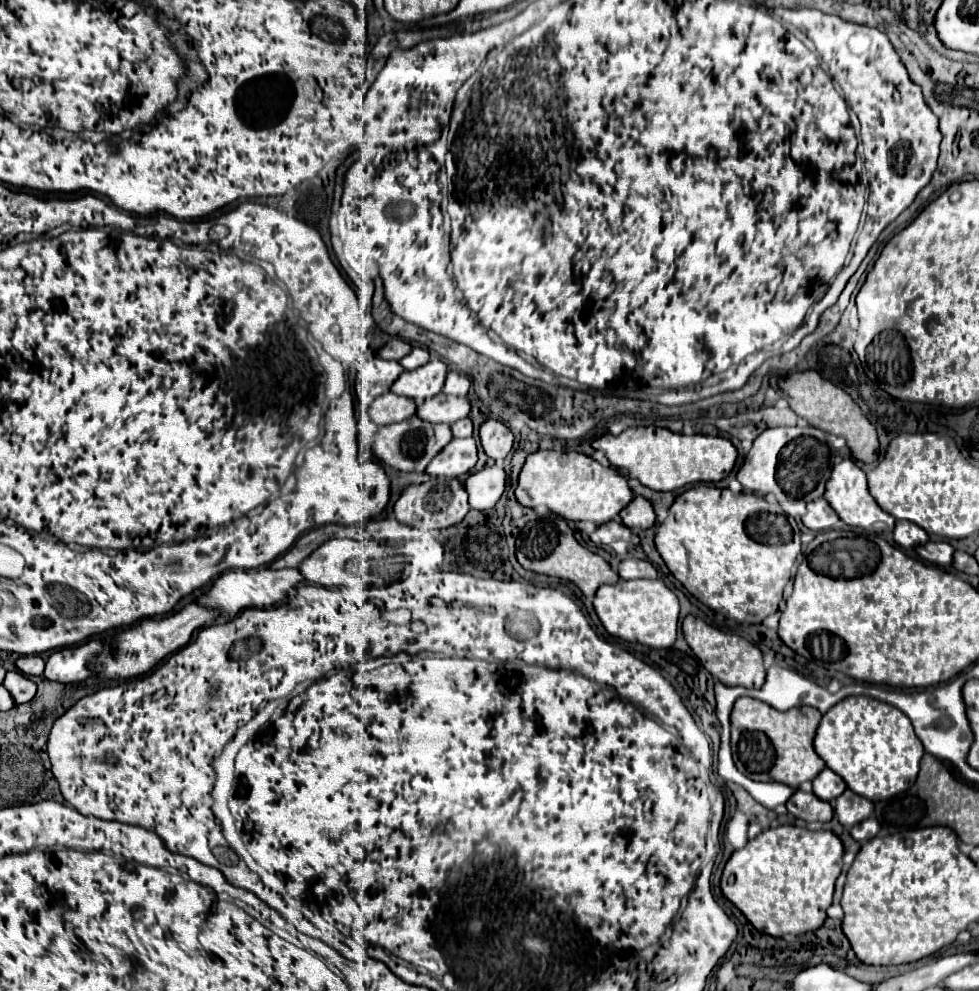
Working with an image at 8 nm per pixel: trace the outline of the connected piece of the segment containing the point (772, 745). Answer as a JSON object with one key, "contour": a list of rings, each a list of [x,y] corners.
{"contour":[[[740,697],[732,709],[732,755],[734,755],[736,767],[754,781],[778,781],[778,783],[790,785],[792,789],[798,789],[798,785],[804,781],[812,781],[826,767],[812,745],[820,719],[822,719],[822,713],[814,707],[804,705],[782,713],[758,699]]]}

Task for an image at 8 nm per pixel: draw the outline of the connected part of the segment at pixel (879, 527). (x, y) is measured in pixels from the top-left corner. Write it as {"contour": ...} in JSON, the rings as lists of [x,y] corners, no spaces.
{"contour":[[[844,459],[842,463],[834,465],[832,475],[826,483],[824,497],[830,503],[830,507],[838,513],[838,517],[852,527],[860,527],[860,529],[866,529],[872,533],[890,533],[894,529],[896,519],[890,513],[882,511],[880,505],[874,501],[874,497],[868,493],[866,473],[852,459]]]}

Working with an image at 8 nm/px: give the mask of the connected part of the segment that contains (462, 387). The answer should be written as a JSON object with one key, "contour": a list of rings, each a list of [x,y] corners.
{"contour":[[[452,369],[446,377],[446,385],[442,391],[448,395],[468,395],[468,389],[470,389],[470,379],[464,373]]]}

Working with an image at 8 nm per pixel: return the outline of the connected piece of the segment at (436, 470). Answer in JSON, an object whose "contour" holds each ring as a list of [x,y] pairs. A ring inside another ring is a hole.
{"contour":[[[474,437],[468,439],[452,439],[450,445],[430,461],[426,467],[428,475],[434,477],[460,477],[466,475],[474,465],[476,465],[476,441]]]}

